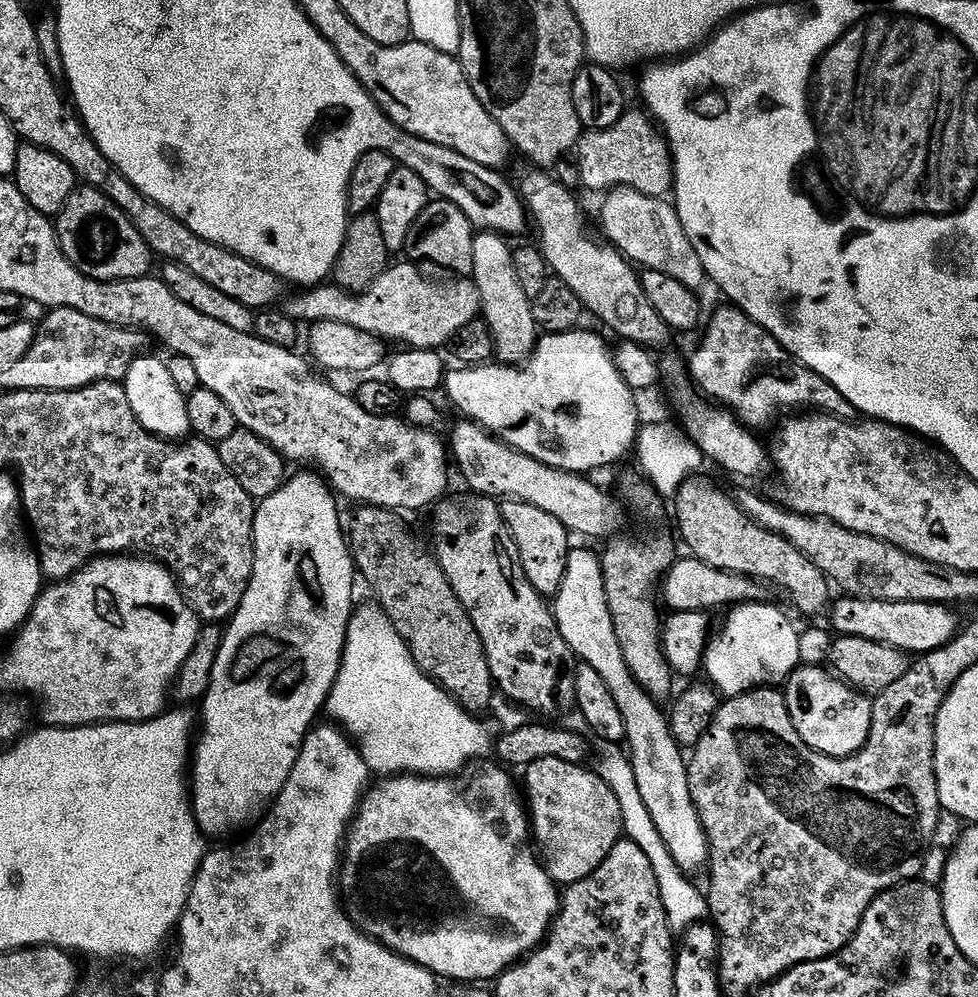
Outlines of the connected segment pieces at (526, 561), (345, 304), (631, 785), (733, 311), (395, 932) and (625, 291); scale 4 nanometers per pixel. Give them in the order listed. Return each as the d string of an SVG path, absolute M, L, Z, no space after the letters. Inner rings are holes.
M510 500L499 501L500 513L514 538L514 546L518 550L518 562L522 562L522 570L526 578L530 578L530 586L538 590L545 598L555 597L558 586L562 582L562 574L566 570L566 558L570 547L568 529L554 518L554 514L546 514L542 506L530 506L530 502Z
M389 263L362 292L347 292L334 283L321 282L301 291L304 293L300 297L287 293L280 302L281 312L295 321L346 322L346 326L358 326L358 330L366 330L386 342L404 340L400 342L413 348L439 349L447 345L458 326L466 326L466 322L477 319L480 312L478 286L471 278L448 278L452 280L445 284L440 280L427 280L415 263L407 263Z
M608 744L604 746L596 764L594 771L601 776L602 780L610 786L612 793L618 798L620 806L622 829L625 837L638 843L643 854L649 859L650 866L658 883L659 897L662 898L663 909L666 910L668 928L673 933L681 933L689 924L699 923L707 917L708 902L705 893L700 891L689 881L691 880L683 870L676 864L672 854L670 854L660 832L648 809L642 801L642 796L638 791L638 784L634 779L632 764L627 760L627 755L617 745Z
M731 302L723 303L713 310L708 325L706 320L703 325L704 337L693 350L692 357L686 360L686 371L691 383L707 399L726 408L749 430L764 428L768 423L771 425L789 410L815 410L845 418L853 415L852 404L846 402L846 398L842 398L842 394L838 394L838 390L826 382L822 374L810 370L802 361L795 360L739 306Z
M488 762L477 763L472 766L477 768L469 767L459 774L441 777L392 774L381 779L384 780L381 784L373 783L356 805L356 815L350 821L350 827L347 829L346 839L342 845L344 859L342 884L343 887L344 884L348 887L348 892L352 895L350 912L356 927L372 939L379 940L398 955L426 966L440 978L449 976L452 980L484 980L487 976L489 978L498 976L509 964L531 952L544 939L548 929L552 927L556 909L560 906L561 893L542 865L539 855L534 851L534 844L530 839L529 810L517 781L515 784L504 773L507 771L503 767L495 763L492 763L493 765L484 763Z
M532 171L536 172L526 173L520 184L518 180L518 191L534 228L536 224L536 232L540 235L538 247L546 258L551 275L566 282L566 286L578 294L583 311L593 312L606 327L617 332L617 337L643 344L649 350L655 349L655 344L670 336L670 330L666 322L658 318L654 306L650 306L632 261L607 240L599 235L592 236L579 202L566 185L547 176L544 173L547 171Z

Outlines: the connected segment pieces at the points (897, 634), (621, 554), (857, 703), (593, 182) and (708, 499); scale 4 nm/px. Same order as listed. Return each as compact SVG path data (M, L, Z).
M847 594L833 599L826 616L832 619L833 633L842 636L870 638L891 648L899 648L905 654L929 652L951 640L958 631L956 616L947 604L931 604L917 600L875 600Z
M613 535L605 543L609 544L605 546L604 552L599 553L606 602L614 622L614 634L618 634L618 646L622 646L622 658L626 658L630 674L634 674L634 678L653 700L664 702L664 699L667 701L673 695L674 673L662 651L662 612L656 609L658 596L652 591L655 588L657 591L664 573L678 559L677 541L672 541L668 536L624 535Z
M801 663L783 681L782 691L794 730L798 730L802 742L815 752L827 756L848 756L866 742L872 713L871 699L827 667Z
M625 110L614 126L581 131L574 157L576 168L580 171L580 180L586 187L599 190L633 188L642 194L661 198L669 195L674 175L668 139L647 111L639 111Z
M702 475L686 477L674 495L676 528L680 531L679 539L682 544L684 539L684 544L688 547L687 551L697 560L715 568L788 588L793 606L808 616L815 612L823 613L830 604L830 581L824 572L818 570L818 566L814 566L814 562L810 562L810 558L806 558L806 554L802 554L798 546L786 542L786 538L766 530L761 524L755 524L731 495L727 496L714 481L707 480Z

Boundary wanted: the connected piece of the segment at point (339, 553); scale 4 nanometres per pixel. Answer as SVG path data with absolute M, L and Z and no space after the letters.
M296 470L296 472L287 477L284 483L280 485L280 488L274 494L269 496L259 497L258 503L255 505L256 513L252 519L252 573L248 579L248 585L246 586L246 594L242 594L242 602L238 602L238 606L232 611L232 615L228 617L226 623L223 625L222 631L224 637L222 642L218 646L218 658L214 658L214 670L210 670L210 686L206 690L204 699L202 701L202 707L204 707L204 717L199 717L198 728L204 733L195 737L194 743L190 749L190 803L192 805L192 817L196 819L196 826L200 829L201 833L205 837L211 838L211 836L228 836L231 832L236 832L239 828L247 829L249 827L248 820L255 821L257 818L264 815L266 809L271 805L272 801L276 799L276 796L282 790L282 786L286 782L286 778L290 774L290 770L294 766L294 762L298 758L298 750L302 746L305 734L308 733L308 729L313 727L315 718L319 712L325 707L328 692L332 688L334 678L338 674L340 669L340 656L344 652L344 635L348 629L348 619L351 618L354 611L354 603L352 604L352 576L354 577L354 565L352 563L352 554L348 547L347 539L342 535L342 524L340 528L340 512L336 509L337 497L334 495L331 488L328 487L323 475L317 474L312 470Z

